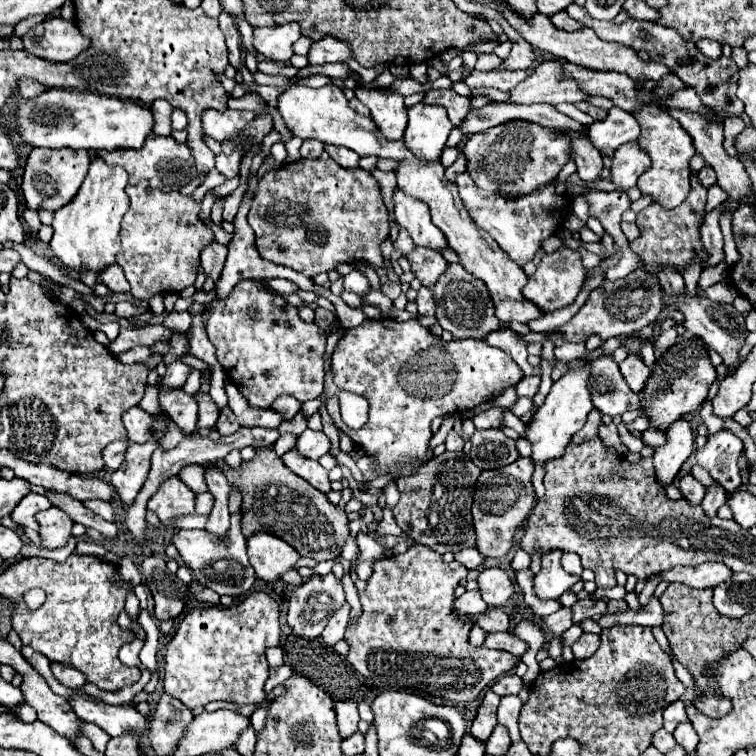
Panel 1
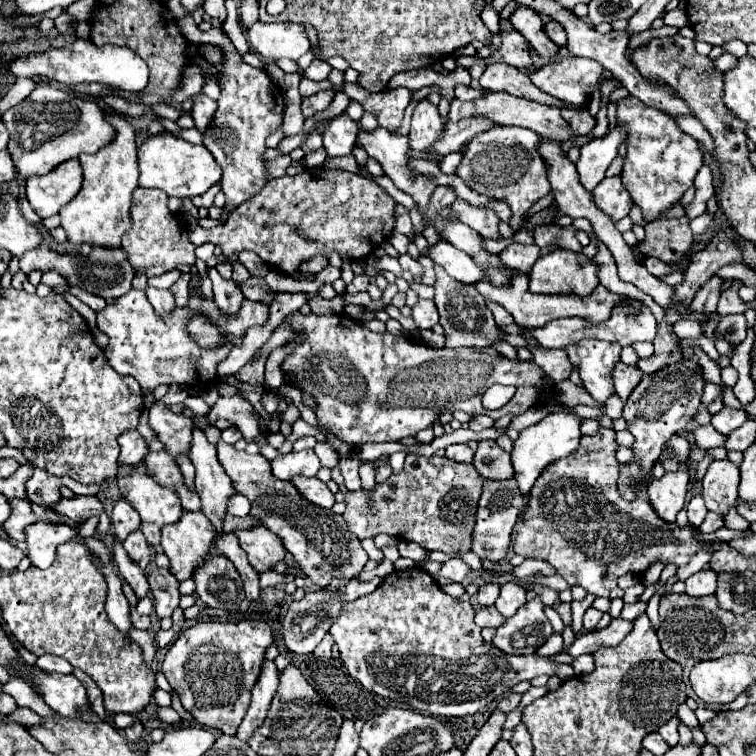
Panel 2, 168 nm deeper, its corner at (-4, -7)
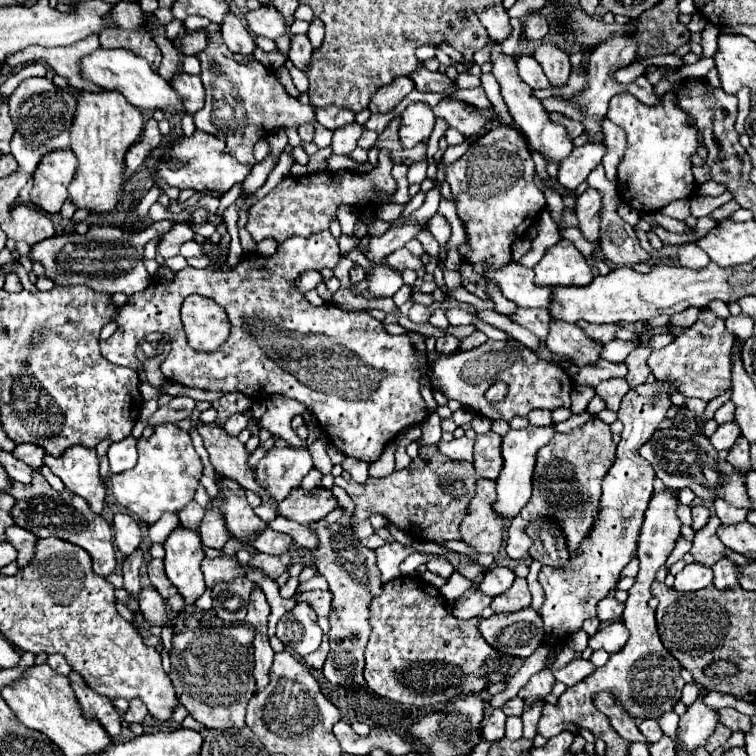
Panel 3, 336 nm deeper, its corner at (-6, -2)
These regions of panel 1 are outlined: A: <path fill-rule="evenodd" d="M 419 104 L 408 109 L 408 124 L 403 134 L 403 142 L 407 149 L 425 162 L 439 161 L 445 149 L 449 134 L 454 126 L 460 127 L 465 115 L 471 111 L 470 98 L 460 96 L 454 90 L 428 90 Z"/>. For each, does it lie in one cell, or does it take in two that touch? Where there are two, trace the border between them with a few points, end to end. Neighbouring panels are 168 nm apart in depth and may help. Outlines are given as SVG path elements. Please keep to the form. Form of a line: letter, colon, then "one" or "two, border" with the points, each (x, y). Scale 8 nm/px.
A: two, border (421, 102), (441, 105), (447, 111), (449, 120), (454, 125)

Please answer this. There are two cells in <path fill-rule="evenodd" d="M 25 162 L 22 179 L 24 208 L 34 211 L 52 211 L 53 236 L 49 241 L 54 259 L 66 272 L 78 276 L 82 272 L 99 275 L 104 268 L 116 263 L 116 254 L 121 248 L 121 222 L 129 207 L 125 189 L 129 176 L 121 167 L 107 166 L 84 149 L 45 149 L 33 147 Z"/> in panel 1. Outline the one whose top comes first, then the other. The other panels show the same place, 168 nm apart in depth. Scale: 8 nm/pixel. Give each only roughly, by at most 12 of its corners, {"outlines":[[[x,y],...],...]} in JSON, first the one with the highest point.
{"outlines":[[[33,147],[22,179],[24,208],[72,201],[93,156]],[[93,157],[53,212],[49,241],[66,272],[116,263],[129,176]]]}

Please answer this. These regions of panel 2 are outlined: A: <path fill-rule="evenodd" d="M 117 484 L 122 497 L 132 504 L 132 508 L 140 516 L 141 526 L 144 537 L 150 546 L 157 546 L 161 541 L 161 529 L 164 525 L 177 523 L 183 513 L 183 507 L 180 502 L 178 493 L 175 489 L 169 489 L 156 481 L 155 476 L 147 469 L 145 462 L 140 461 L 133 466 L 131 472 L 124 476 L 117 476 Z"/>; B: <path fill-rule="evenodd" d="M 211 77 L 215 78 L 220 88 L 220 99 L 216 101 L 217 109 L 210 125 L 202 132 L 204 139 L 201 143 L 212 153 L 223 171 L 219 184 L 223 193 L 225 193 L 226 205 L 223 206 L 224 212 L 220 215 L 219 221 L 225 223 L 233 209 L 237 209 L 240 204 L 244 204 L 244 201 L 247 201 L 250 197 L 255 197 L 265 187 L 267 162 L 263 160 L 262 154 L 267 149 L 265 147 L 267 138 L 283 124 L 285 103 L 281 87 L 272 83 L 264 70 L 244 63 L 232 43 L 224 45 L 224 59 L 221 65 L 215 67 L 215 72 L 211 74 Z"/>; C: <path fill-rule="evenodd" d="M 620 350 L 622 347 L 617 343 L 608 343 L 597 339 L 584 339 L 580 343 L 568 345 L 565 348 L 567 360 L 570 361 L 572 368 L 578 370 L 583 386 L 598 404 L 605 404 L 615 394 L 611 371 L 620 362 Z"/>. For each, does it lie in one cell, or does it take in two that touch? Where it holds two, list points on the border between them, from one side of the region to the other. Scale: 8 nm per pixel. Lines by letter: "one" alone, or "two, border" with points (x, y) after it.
A: one
B: one
C: one

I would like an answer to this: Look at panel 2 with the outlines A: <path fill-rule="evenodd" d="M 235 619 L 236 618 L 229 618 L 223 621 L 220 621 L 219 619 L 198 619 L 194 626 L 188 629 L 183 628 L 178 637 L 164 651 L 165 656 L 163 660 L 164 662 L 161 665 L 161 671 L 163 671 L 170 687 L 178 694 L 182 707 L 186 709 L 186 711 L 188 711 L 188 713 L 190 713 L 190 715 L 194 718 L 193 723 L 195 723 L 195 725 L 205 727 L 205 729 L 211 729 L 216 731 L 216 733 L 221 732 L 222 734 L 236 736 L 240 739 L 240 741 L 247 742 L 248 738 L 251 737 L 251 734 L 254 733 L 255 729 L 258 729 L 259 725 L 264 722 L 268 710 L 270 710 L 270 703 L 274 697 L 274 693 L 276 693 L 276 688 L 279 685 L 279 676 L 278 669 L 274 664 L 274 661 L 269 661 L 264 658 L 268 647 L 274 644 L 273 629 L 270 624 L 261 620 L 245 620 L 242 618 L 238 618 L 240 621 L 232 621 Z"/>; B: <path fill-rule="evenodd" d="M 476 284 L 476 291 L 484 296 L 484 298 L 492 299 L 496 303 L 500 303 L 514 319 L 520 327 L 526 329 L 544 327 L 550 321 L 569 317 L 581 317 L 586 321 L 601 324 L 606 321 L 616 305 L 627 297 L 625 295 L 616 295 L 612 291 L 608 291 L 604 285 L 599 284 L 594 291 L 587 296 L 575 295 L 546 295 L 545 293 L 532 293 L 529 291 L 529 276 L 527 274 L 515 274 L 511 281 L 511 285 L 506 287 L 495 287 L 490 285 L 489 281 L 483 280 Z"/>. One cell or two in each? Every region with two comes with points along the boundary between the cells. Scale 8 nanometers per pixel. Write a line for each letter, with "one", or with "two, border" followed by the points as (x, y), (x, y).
A: two, border (265, 659), (259, 668), (257, 679), (250, 689), (249, 704), (237, 726), (235, 735)
B: one

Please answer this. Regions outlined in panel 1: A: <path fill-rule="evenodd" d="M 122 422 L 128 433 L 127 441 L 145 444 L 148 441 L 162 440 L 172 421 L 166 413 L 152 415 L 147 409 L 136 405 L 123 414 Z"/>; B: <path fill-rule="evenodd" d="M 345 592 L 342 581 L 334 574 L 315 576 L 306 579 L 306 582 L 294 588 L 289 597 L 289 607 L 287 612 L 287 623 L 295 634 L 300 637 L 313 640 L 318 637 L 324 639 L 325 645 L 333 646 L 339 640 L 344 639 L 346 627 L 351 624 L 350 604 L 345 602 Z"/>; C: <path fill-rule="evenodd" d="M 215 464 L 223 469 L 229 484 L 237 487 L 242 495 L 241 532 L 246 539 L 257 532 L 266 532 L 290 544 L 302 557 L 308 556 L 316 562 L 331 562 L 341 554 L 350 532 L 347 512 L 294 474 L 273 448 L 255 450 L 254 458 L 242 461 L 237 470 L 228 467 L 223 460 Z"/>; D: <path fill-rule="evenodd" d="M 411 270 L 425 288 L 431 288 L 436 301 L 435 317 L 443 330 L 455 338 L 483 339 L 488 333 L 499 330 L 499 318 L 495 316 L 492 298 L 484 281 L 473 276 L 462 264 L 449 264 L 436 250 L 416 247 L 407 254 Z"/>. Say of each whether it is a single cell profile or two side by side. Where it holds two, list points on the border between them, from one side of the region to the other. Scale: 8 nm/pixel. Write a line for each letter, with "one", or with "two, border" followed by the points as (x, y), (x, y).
A: one
B: two, border (345, 602), (327, 620), (321, 631), (321, 636)
C: one
D: two, border (449, 264), (432, 285), (432, 288)

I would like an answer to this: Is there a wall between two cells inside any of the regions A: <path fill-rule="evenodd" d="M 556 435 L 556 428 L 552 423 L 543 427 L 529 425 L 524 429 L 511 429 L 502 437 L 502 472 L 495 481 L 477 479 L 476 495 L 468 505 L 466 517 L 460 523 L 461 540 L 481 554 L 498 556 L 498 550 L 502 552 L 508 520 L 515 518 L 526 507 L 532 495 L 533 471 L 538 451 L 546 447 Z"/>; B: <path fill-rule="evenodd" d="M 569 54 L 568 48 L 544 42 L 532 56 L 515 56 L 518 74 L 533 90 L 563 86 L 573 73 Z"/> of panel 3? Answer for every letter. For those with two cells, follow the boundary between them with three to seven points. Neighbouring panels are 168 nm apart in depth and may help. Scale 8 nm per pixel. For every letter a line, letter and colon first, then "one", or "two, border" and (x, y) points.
A: two, border (495, 481), (496, 499), (492, 504), (493, 509), (507, 520)
B: two, border (533, 55), (543, 71), (554, 86)

